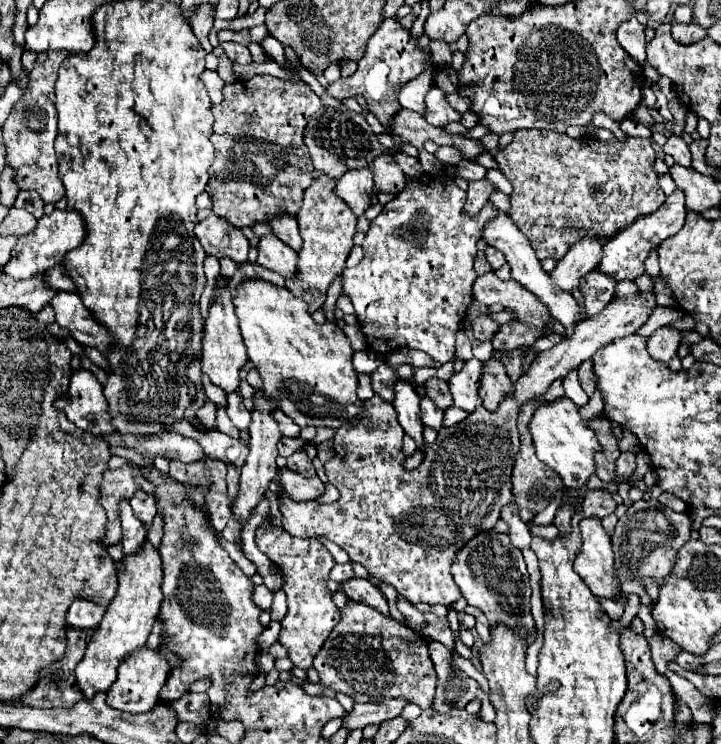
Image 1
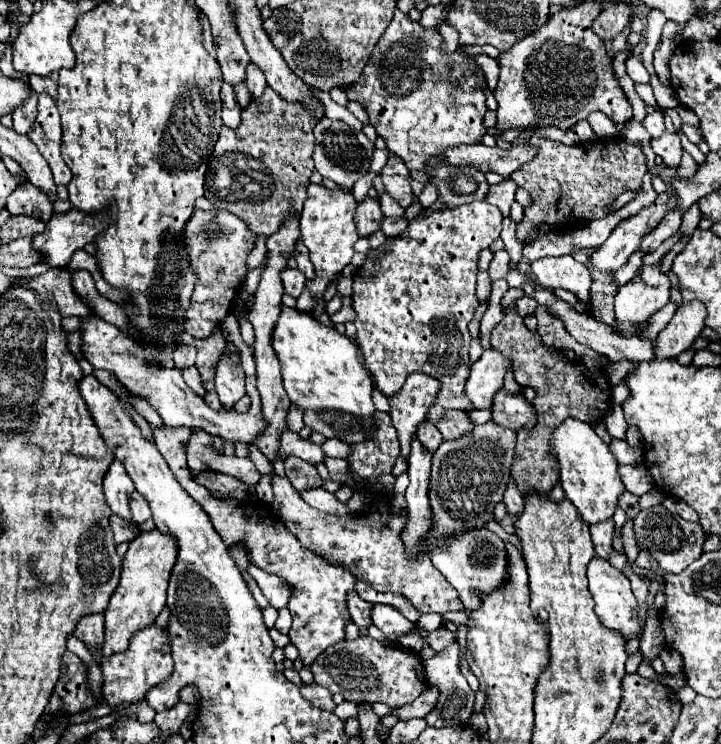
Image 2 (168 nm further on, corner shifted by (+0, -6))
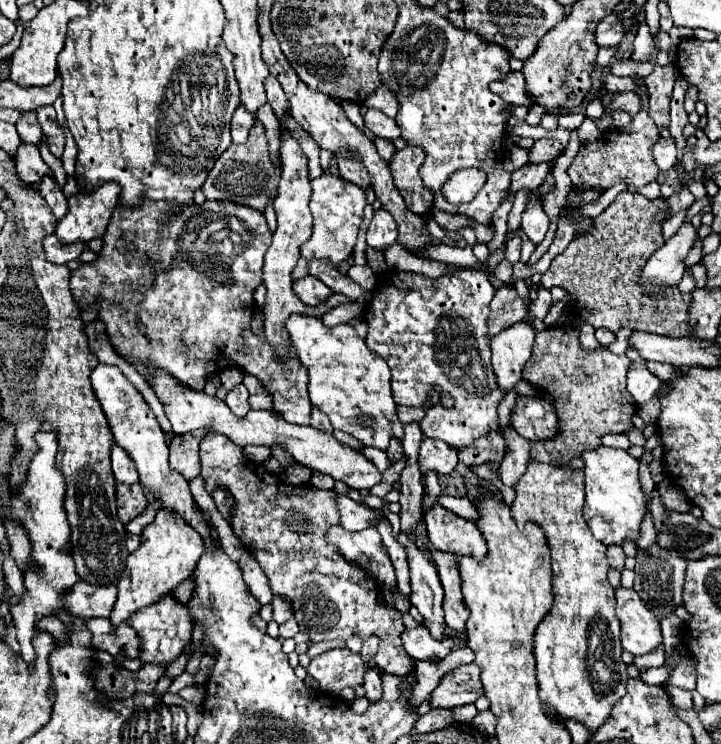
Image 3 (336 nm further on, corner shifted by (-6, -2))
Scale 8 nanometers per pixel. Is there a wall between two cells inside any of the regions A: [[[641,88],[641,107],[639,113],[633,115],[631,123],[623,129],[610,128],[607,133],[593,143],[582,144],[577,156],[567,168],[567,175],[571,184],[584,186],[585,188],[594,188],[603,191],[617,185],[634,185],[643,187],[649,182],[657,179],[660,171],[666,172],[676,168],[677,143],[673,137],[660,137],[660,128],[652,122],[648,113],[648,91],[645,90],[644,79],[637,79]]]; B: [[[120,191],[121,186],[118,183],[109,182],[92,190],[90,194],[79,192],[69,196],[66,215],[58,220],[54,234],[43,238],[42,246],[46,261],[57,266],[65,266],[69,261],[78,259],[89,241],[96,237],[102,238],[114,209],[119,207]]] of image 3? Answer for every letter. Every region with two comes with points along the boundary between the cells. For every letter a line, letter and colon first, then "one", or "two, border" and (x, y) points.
A: two, border (660, 137), (651, 148), (651, 156), (654, 159), (655, 165), (660, 170)
B: two, border (54, 233), (63, 243), (79, 241), (85, 244)

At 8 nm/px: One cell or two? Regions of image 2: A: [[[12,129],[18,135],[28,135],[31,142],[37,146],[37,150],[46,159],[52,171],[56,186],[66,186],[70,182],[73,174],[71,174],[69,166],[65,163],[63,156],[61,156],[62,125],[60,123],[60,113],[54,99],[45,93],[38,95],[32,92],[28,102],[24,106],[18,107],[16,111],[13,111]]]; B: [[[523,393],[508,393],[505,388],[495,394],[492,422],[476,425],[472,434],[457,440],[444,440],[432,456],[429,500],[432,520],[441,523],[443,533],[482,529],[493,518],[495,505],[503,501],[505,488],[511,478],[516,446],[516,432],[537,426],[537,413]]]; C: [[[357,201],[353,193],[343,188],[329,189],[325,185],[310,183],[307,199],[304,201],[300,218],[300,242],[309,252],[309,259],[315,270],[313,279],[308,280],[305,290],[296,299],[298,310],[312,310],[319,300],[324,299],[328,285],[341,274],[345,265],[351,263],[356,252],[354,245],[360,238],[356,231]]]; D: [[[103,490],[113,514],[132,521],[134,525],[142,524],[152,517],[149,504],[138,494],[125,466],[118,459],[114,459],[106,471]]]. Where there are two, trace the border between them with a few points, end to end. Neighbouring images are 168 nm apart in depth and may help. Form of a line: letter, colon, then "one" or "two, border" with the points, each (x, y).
A: two, border (38, 95), (36, 104), (37, 114), (28, 134)
B: two, border (492, 422), (494, 421), (510, 430), (516, 431)
C: one
D: two, border (135, 489), (128, 499), (131, 520)

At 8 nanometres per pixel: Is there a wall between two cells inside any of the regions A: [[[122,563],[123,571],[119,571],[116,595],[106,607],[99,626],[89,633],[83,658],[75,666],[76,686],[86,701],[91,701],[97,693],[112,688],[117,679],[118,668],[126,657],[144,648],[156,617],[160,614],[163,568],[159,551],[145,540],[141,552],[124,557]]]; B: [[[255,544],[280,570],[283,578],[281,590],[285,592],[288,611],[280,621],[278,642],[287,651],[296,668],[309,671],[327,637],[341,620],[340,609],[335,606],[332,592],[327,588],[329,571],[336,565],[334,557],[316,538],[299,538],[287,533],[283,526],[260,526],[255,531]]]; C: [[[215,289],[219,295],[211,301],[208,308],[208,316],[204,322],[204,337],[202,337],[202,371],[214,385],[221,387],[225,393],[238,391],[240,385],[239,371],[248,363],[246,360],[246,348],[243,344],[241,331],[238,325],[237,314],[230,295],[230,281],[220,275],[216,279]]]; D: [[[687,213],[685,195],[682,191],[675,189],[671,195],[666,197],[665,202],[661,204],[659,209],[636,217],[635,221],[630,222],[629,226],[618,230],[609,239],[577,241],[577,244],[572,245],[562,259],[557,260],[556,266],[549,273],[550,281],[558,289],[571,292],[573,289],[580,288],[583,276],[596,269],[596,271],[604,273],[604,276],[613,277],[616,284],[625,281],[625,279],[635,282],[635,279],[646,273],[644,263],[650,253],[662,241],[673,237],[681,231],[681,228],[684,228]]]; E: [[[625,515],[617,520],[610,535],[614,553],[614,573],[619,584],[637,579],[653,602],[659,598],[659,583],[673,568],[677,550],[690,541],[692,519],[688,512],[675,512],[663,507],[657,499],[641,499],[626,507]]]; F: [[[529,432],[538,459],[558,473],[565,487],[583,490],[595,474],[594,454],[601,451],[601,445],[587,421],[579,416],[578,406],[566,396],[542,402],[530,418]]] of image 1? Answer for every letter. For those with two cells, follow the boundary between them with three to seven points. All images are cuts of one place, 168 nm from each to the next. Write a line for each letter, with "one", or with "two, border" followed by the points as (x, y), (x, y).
A: one
B: one
C: one
D: two, border (605, 240), (601, 246), (601, 255), (595, 268)
E: one
F: one

